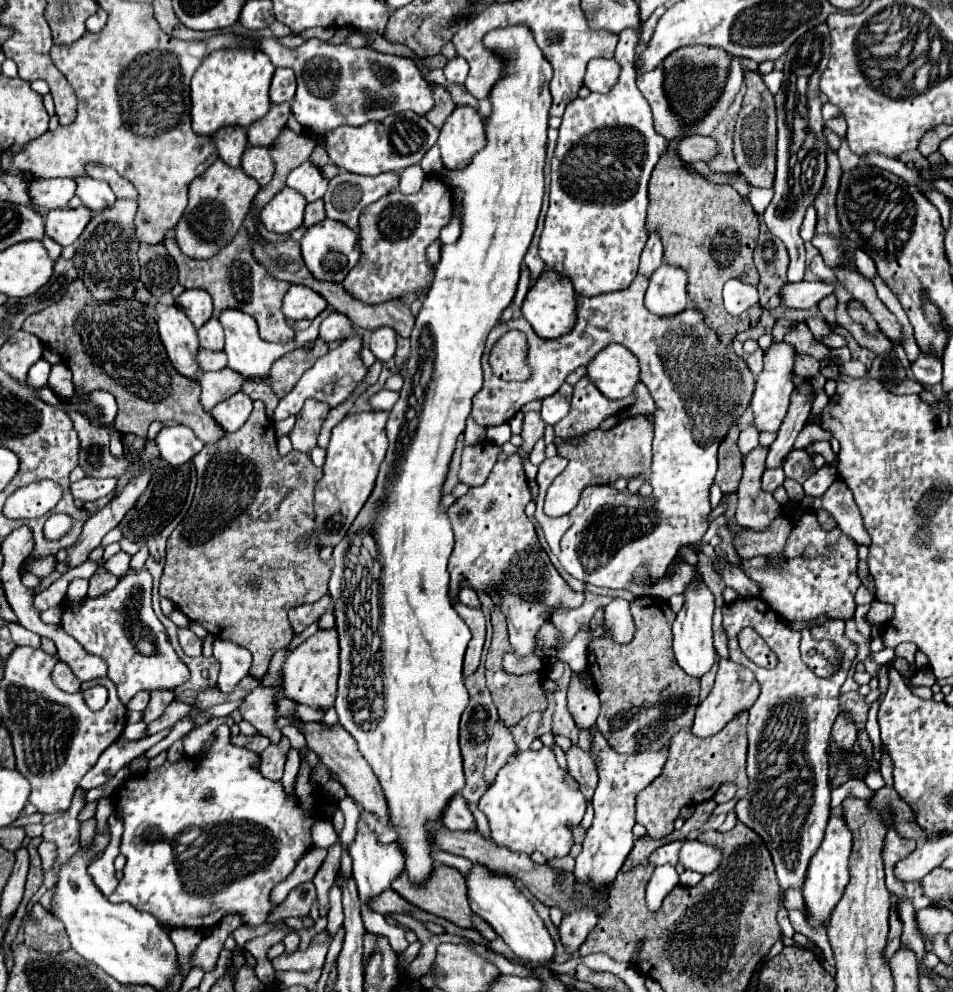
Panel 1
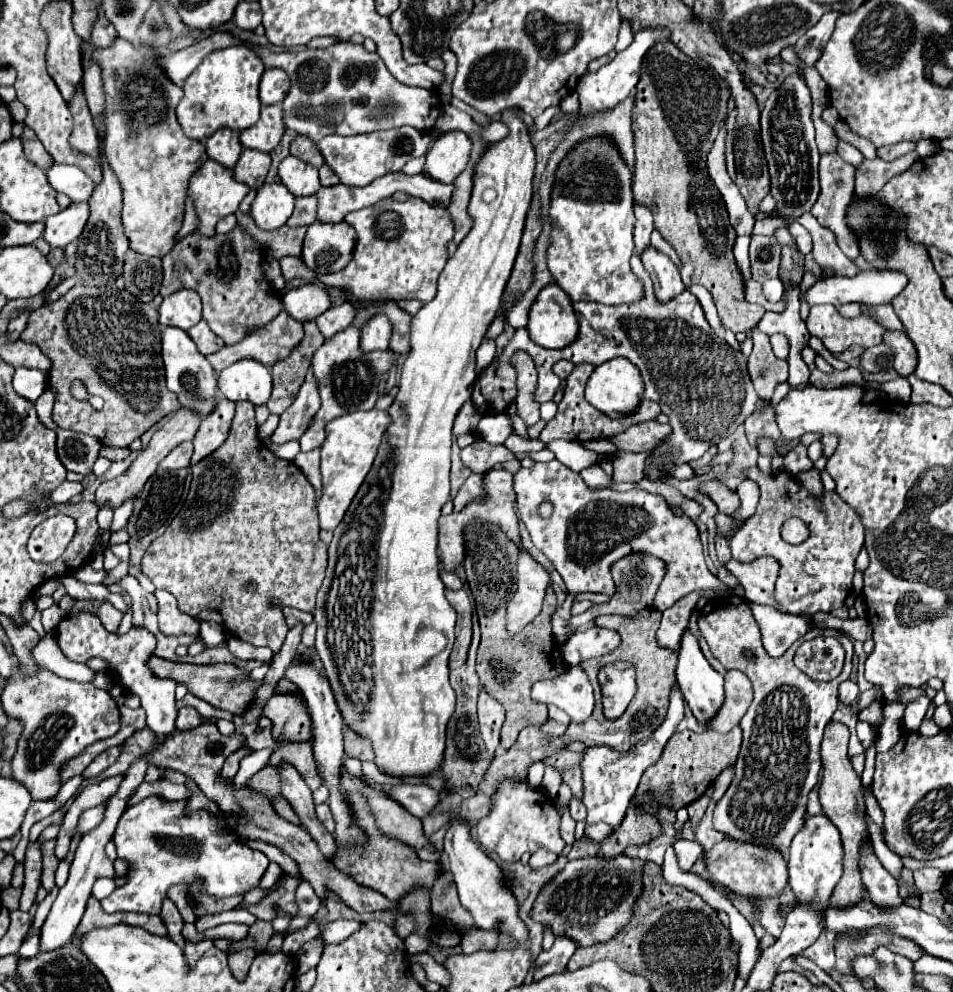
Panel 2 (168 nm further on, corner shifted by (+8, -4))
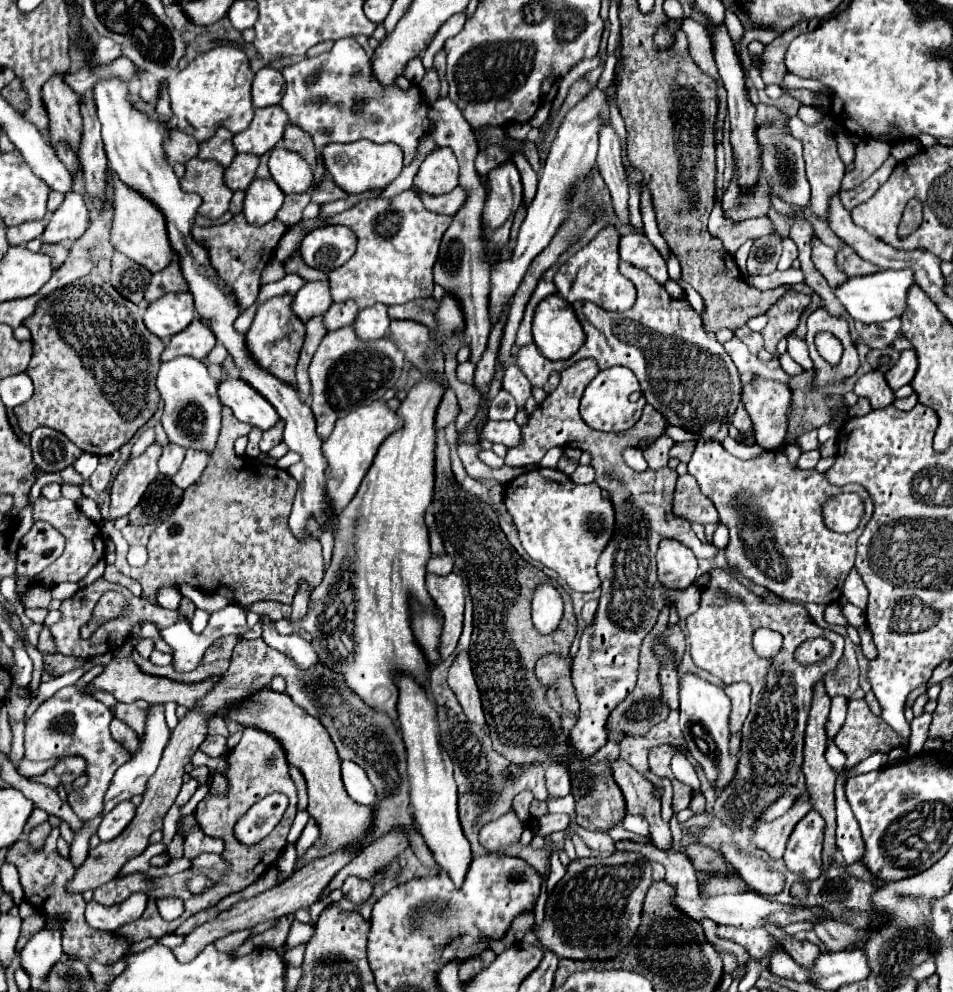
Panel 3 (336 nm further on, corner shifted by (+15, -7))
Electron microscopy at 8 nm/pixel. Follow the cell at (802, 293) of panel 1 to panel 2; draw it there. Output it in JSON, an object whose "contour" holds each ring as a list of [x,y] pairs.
{"contour":[[[867,269],[857,273],[855,277],[845,277],[845,275],[835,275],[831,279],[817,281],[807,293],[805,301],[809,305],[819,305],[819,303],[831,303],[835,307],[841,307],[845,303],[859,303],[865,307],[879,307],[879,305],[889,305],[893,297],[897,297],[905,287],[909,279],[893,269]]]}

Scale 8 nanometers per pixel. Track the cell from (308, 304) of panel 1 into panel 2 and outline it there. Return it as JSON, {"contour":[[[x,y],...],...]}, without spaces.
{"contour":[[[303,285],[283,295],[283,307],[293,319],[305,323],[325,313],[331,307],[331,299],[319,285]]]}

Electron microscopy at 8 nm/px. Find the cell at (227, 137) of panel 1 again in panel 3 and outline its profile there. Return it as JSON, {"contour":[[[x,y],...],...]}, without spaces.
{"contour":[[[218,128],[210,140],[200,144],[200,152],[198,152],[198,158],[216,160],[224,168],[230,166],[234,156],[236,156],[236,150],[232,146],[232,132],[226,128]]]}

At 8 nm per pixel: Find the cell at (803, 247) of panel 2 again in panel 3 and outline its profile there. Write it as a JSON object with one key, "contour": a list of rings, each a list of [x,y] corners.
{"contour":[[[784,238],[782,246],[784,246],[784,250],[782,250],[782,258],[778,262],[778,270],[788,270],[790,264],[798,258],[798,246],[792,238]]]}

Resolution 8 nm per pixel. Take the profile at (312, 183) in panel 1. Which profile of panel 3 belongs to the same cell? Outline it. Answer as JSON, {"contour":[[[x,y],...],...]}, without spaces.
{"contour":[[[276,146],[272,150],[268,168],[274,182],[280,186],[284,194],[302,194],[314,182],[314,174],[306,160],[300,158],[300,154],[296,152],[288,152],[282,146]]]}

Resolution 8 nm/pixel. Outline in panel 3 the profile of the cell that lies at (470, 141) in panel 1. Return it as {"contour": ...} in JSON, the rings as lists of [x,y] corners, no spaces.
{"contour":[[[434,148],[414,178],[414,188],[428,194],[446,194],[458,186],[458,162],[450,148]]]}

